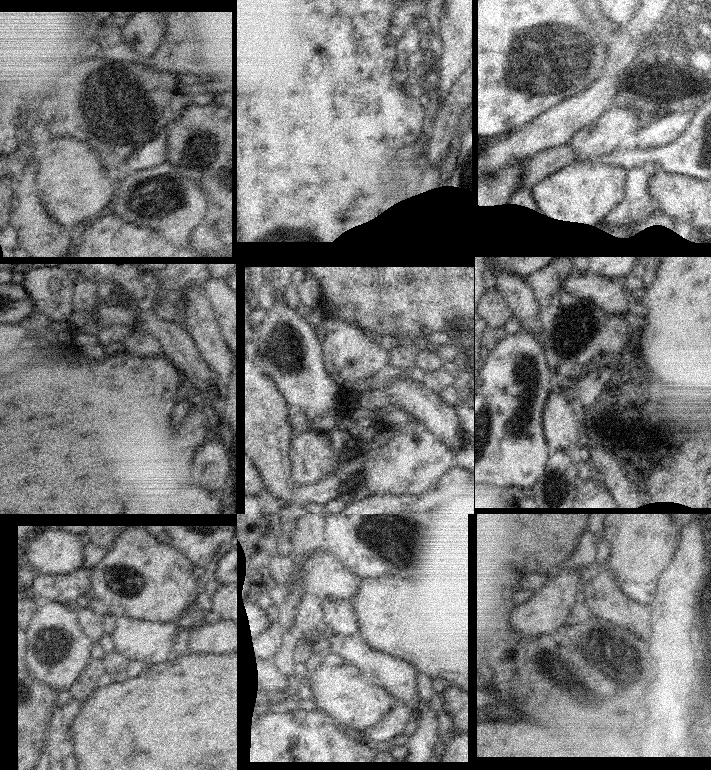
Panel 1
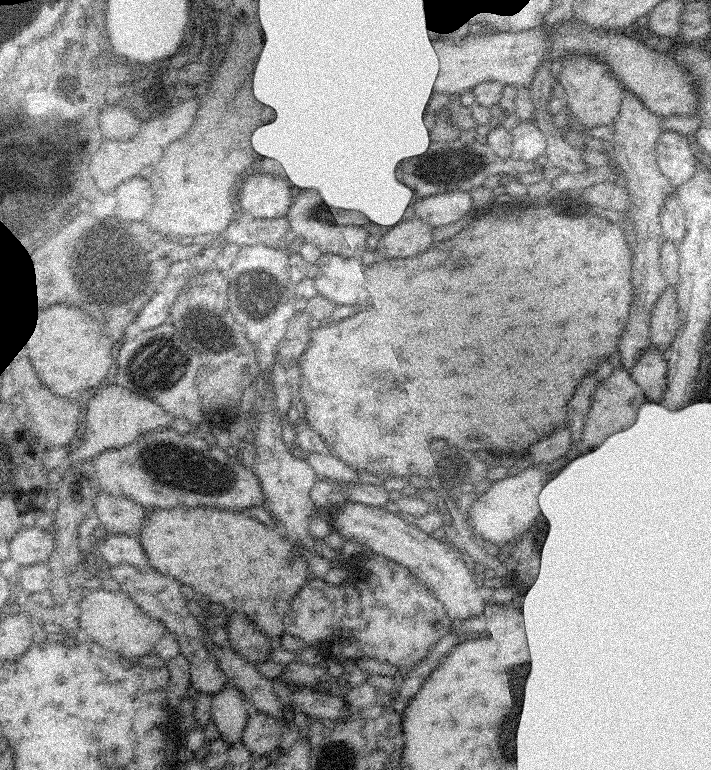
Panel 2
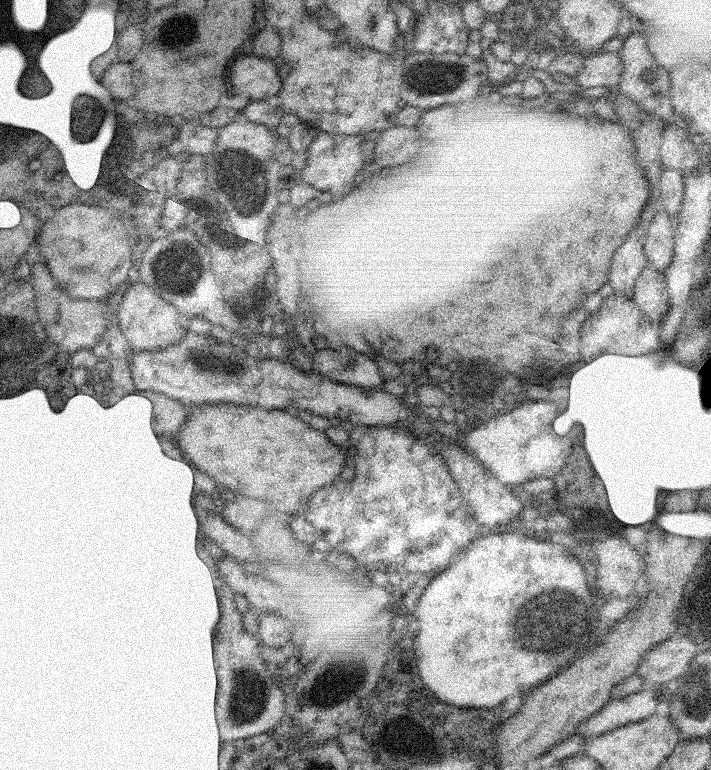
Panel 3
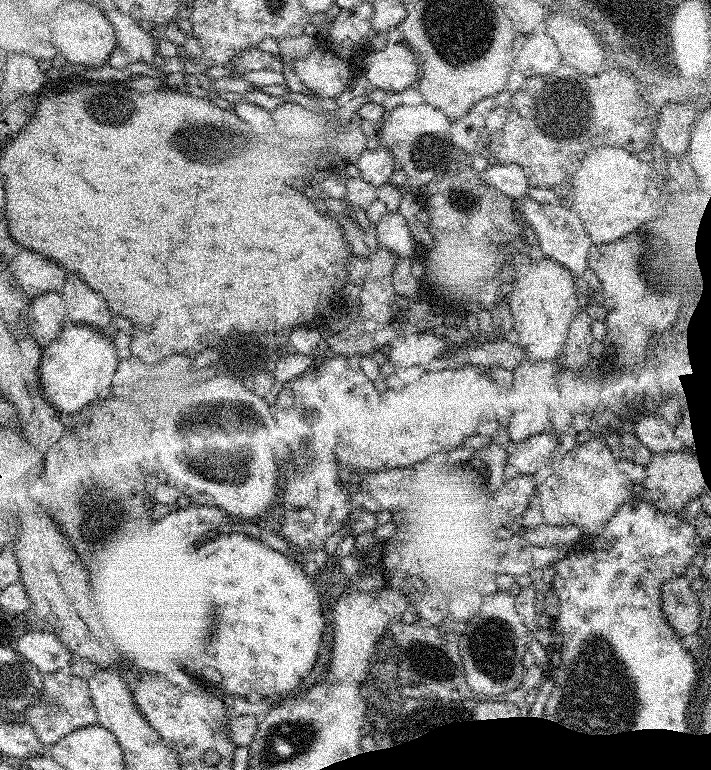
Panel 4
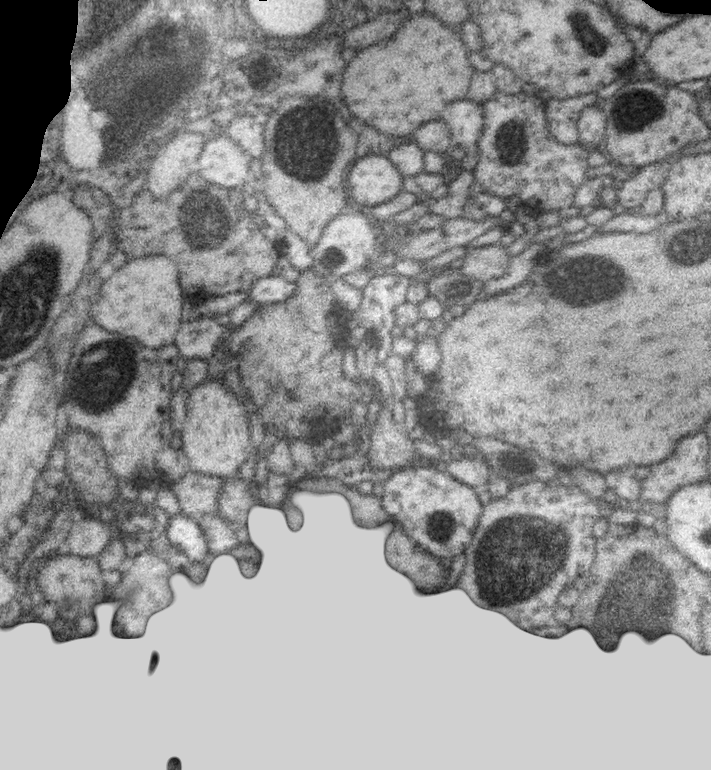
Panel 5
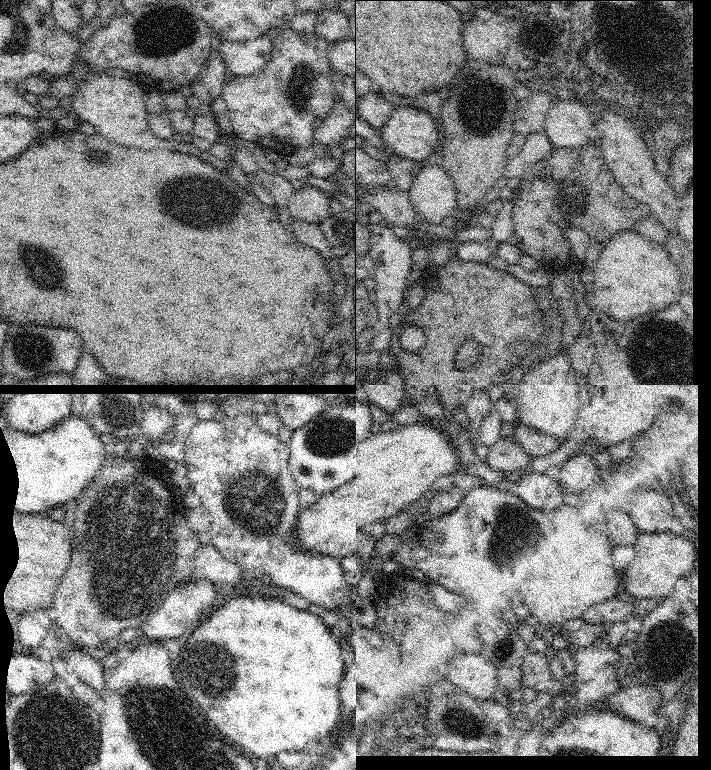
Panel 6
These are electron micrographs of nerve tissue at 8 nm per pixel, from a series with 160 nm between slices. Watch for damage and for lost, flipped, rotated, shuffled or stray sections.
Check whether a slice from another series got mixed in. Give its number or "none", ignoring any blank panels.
none

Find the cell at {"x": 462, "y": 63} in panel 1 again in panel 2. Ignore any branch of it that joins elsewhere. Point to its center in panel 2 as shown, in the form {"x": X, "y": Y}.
{"x": 230, "y": 710}

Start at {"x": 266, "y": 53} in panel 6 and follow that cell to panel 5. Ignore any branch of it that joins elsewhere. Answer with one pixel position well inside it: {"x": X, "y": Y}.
{"x": 563, "y": 116}

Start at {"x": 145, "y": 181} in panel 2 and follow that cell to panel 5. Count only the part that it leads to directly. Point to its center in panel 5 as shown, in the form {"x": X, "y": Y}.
{"x": 222, "y": 162}

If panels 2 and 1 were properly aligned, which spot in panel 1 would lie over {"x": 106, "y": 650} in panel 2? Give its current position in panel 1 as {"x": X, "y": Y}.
{"x": 332, "y": 728}

